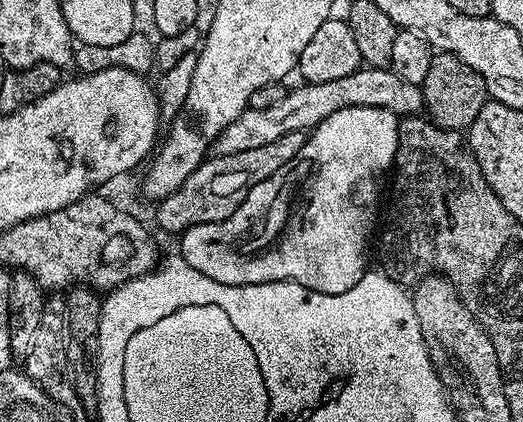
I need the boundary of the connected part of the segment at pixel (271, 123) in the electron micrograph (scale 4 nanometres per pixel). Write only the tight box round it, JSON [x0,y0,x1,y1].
[211,66,424,156]

